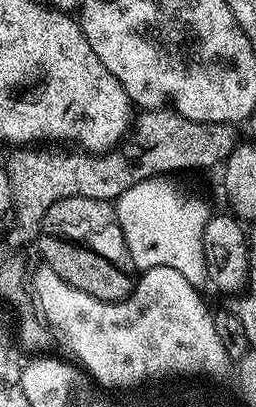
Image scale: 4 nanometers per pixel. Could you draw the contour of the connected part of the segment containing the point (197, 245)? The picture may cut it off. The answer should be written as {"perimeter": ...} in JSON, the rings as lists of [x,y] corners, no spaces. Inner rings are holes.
{"perimeter":[[[155,178],[129,188],[116,201],[118,221],[126,234],[126,245],[135,269],[172,266],[172,270],[180,270],[194,288],[202,290],[210,284],[202,239],[212,209],[198,196],[177,192],[168,181],[166,178]]]}

